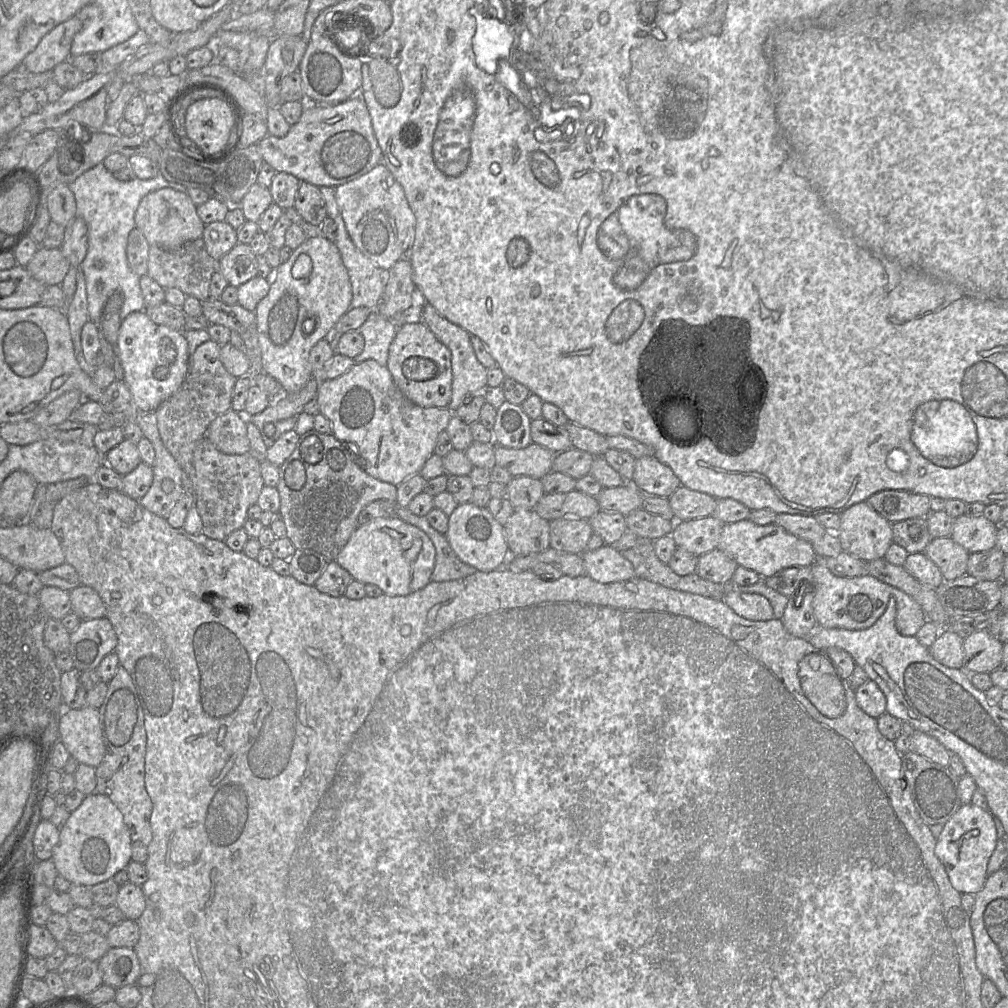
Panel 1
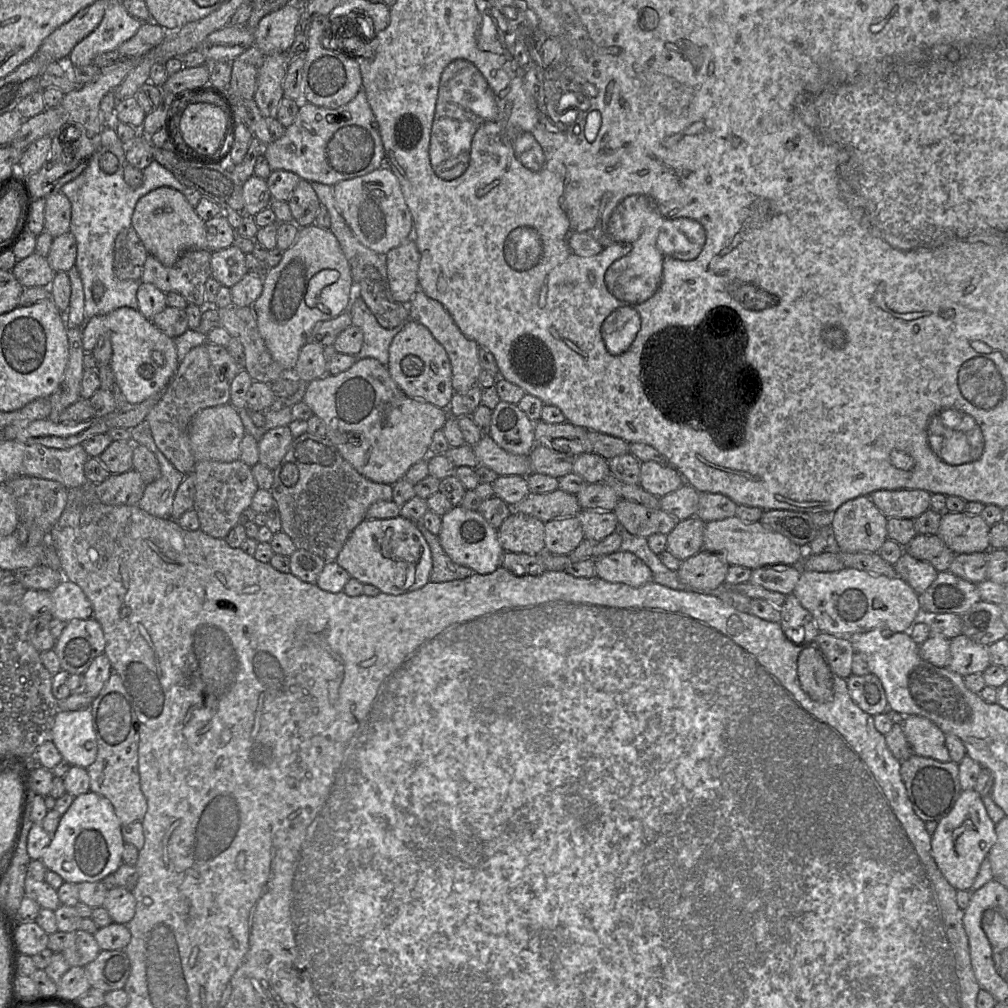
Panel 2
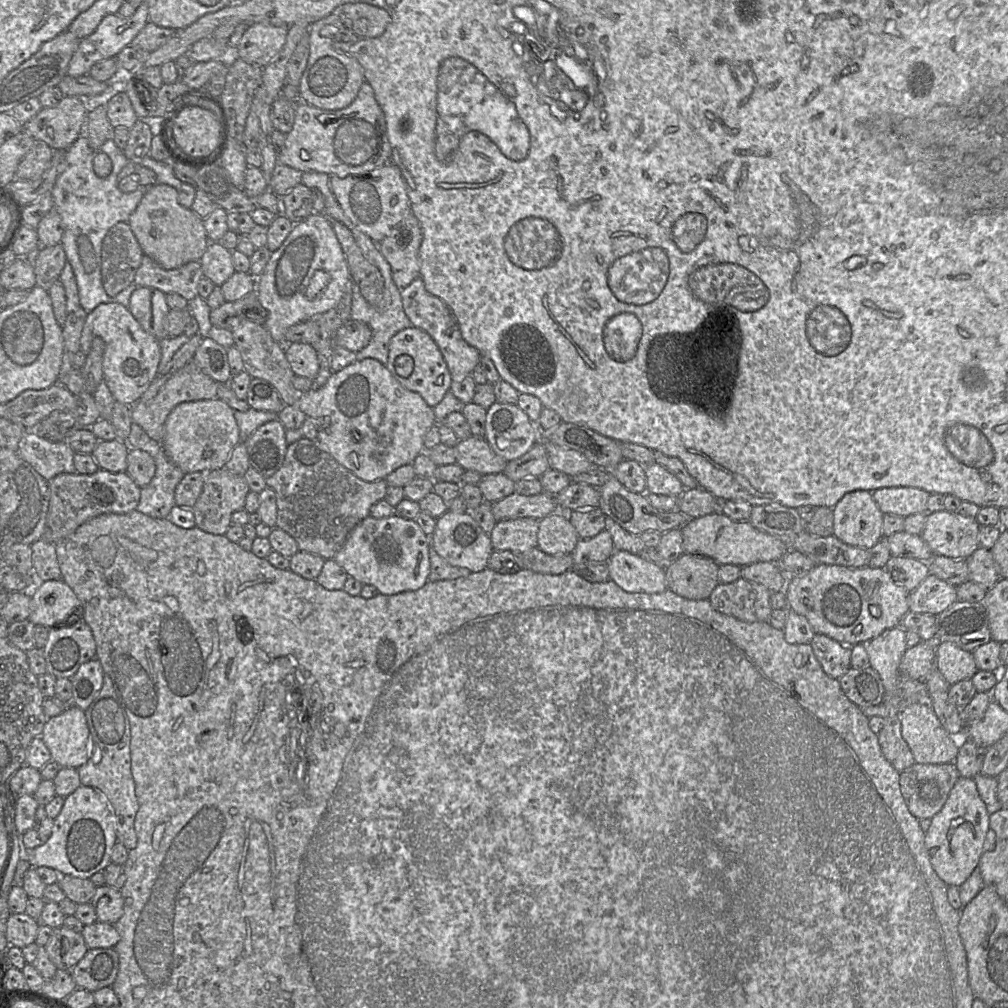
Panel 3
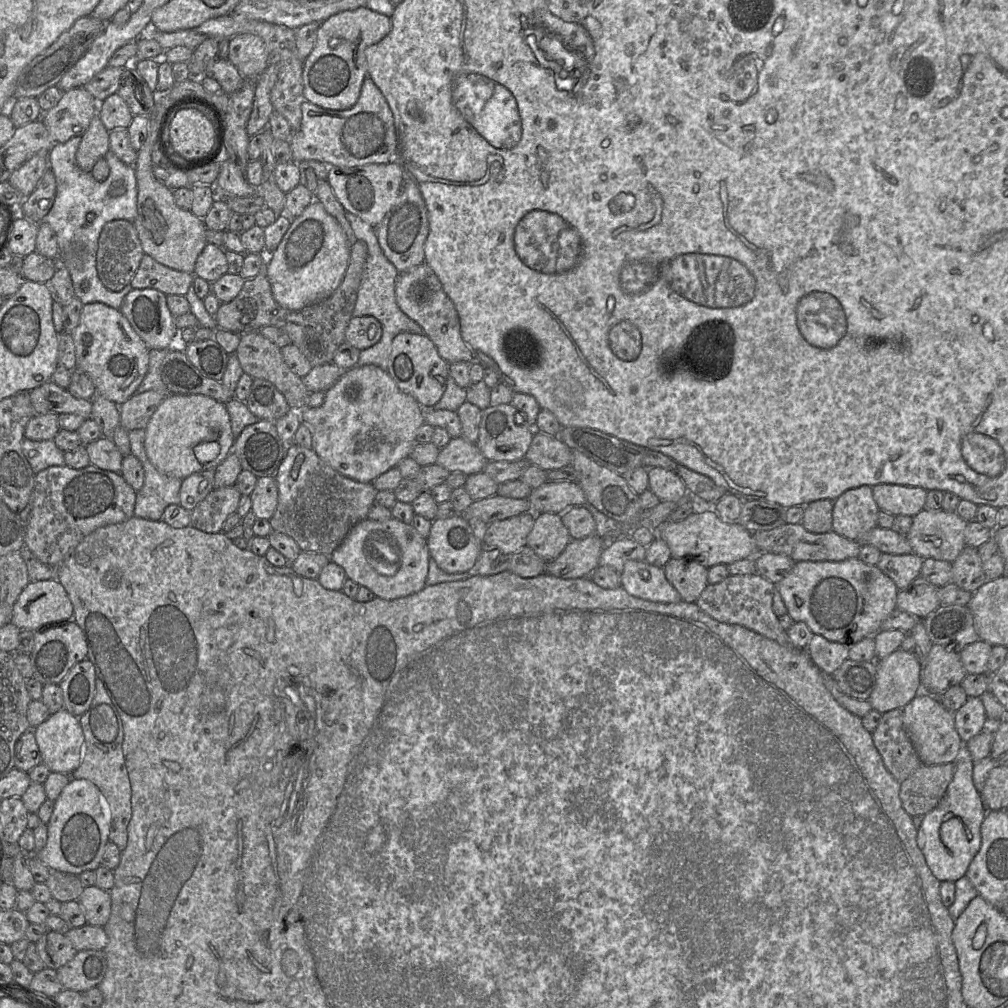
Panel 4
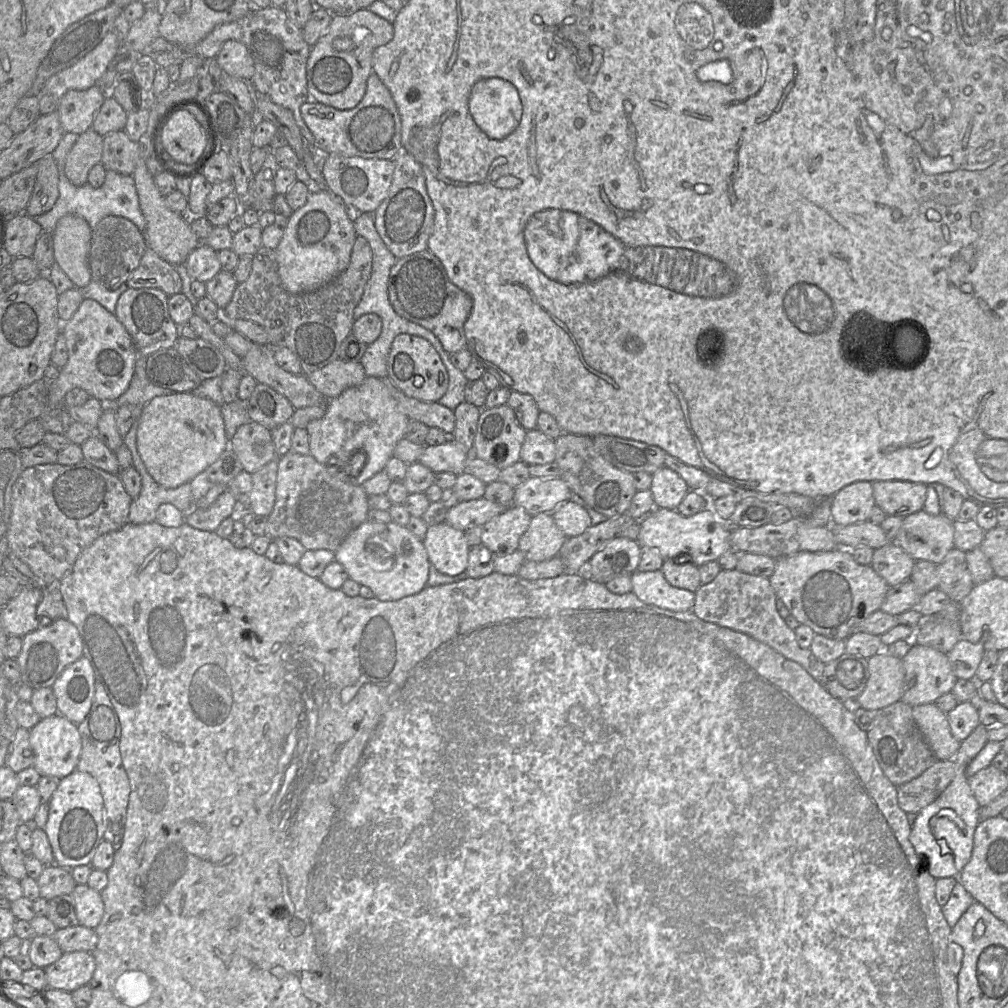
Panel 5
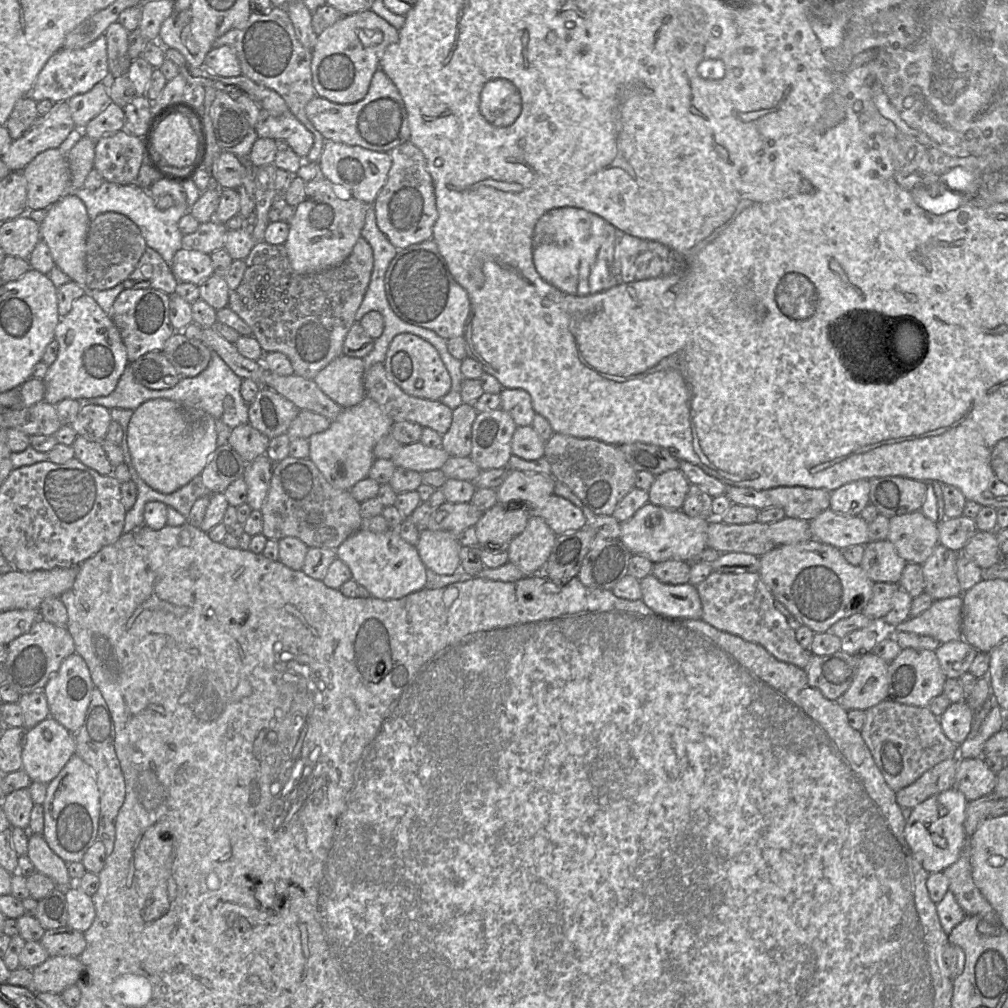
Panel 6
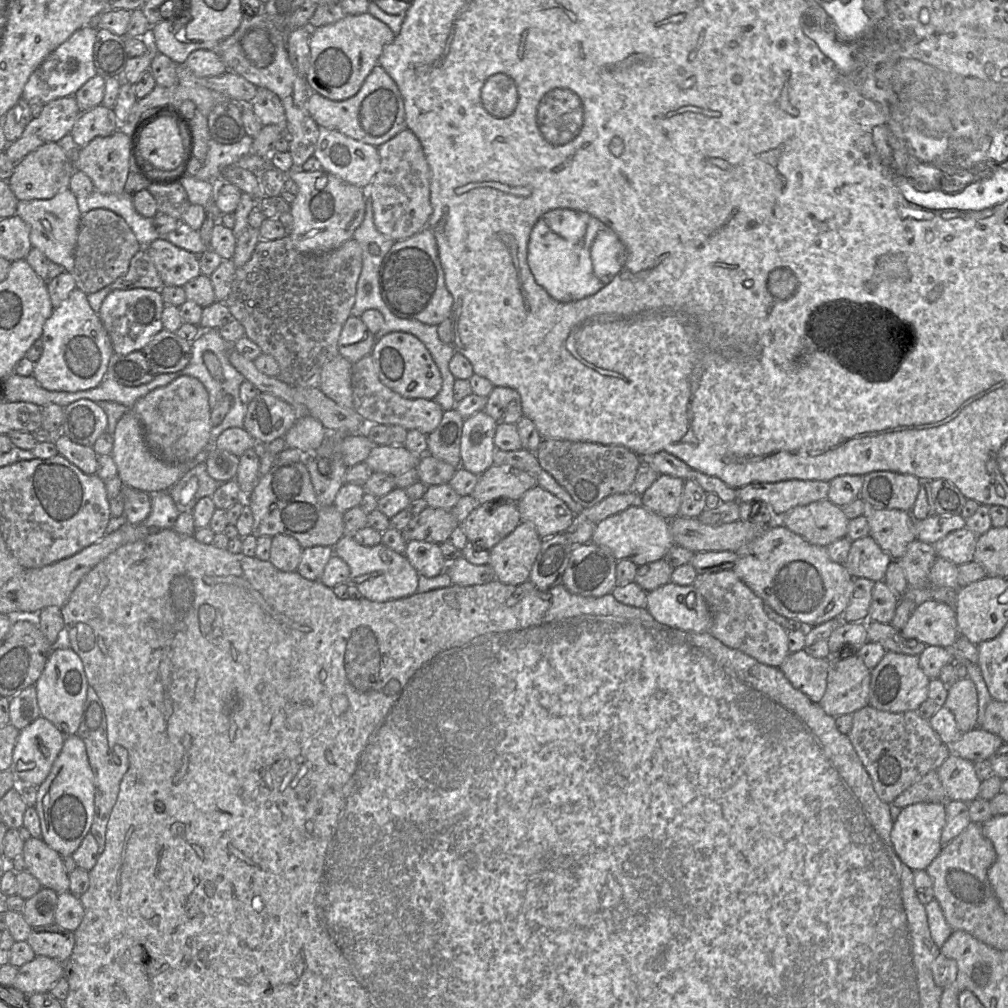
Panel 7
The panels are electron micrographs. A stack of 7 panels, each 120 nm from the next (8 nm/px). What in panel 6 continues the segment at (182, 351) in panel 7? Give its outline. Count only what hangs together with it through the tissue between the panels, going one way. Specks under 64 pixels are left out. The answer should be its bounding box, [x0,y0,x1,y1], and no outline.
[162,332,212,377]

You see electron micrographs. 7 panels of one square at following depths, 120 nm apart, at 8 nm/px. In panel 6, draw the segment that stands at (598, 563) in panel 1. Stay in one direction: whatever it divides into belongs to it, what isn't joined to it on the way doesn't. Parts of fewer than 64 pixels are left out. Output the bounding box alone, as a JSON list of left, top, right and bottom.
[640,575,702,619]

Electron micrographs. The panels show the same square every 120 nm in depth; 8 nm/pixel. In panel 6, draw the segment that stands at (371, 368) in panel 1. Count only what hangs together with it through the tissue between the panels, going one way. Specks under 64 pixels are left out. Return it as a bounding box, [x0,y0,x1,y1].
[309,397,393,490]

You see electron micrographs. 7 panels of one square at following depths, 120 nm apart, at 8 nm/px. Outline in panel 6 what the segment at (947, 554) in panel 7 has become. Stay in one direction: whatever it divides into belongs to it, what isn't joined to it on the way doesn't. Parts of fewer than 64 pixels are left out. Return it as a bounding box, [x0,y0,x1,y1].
[960,531,999,569]

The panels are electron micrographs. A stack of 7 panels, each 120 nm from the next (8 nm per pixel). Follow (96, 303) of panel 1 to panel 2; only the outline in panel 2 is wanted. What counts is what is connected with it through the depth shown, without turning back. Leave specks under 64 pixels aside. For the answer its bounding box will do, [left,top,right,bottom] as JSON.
[61,122,185,320]

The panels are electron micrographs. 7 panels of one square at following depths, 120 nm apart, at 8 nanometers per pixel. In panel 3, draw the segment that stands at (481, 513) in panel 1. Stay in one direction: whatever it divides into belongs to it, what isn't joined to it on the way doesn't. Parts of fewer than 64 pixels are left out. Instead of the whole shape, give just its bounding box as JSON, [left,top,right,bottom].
[430,511,494,572]

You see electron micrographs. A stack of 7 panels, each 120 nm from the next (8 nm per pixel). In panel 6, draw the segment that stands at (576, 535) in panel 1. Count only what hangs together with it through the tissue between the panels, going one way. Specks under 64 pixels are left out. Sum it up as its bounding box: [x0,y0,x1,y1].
[506,513,556,576]

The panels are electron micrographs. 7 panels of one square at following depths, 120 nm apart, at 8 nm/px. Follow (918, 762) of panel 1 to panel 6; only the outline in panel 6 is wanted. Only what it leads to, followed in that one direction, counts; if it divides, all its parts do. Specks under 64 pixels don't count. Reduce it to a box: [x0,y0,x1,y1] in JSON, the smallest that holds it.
[896,758,957,808]

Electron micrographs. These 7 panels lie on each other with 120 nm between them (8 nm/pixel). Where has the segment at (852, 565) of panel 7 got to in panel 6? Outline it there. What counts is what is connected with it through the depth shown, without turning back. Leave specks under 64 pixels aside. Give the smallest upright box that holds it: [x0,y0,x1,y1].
[859,539,906,584]

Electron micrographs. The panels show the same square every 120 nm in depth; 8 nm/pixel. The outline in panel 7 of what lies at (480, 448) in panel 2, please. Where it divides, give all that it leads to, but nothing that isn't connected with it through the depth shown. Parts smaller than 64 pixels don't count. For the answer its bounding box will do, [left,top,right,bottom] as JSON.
[365,445,420,475]

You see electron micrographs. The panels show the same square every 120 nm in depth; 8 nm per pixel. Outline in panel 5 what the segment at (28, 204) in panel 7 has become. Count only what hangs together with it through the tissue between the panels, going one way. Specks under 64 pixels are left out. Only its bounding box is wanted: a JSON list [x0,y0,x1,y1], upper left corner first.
[52,214,92,288]

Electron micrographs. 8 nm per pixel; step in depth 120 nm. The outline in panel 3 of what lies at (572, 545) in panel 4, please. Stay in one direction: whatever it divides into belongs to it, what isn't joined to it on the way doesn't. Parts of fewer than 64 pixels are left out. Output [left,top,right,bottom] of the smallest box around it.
[571,529,614,570]

